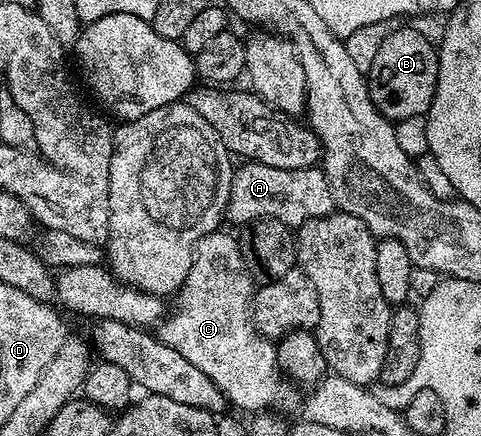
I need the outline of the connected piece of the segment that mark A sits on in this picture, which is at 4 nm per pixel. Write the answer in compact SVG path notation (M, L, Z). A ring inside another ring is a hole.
M244 162L233 171L228 198L227 219L237 226L245 226L253 220L276 219L289 226L299 226L308 220L330 215L336 208L336 199L330 190L330 182L319 167L279 169Z

